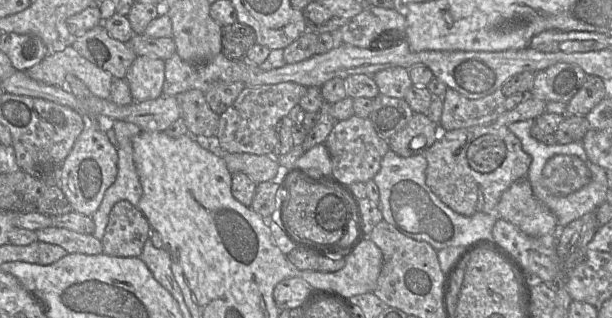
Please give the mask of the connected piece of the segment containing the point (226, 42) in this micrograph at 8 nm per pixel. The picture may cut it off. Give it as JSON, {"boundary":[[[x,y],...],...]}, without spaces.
{"boundary":[[[236,21],[222,26],[221,52],[231,60],[246,60],[250,48],[256,44],[256,34],[249,25]]]}

